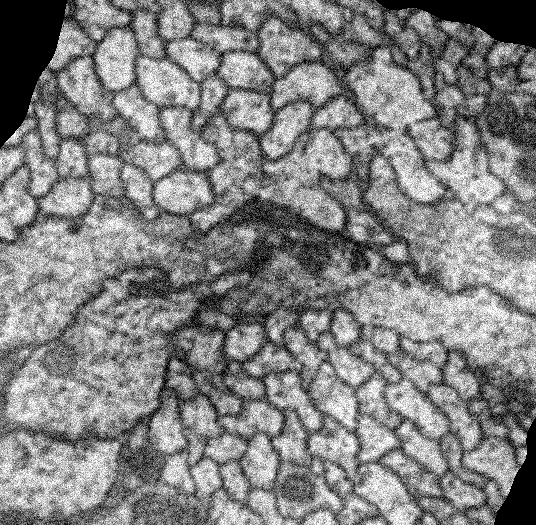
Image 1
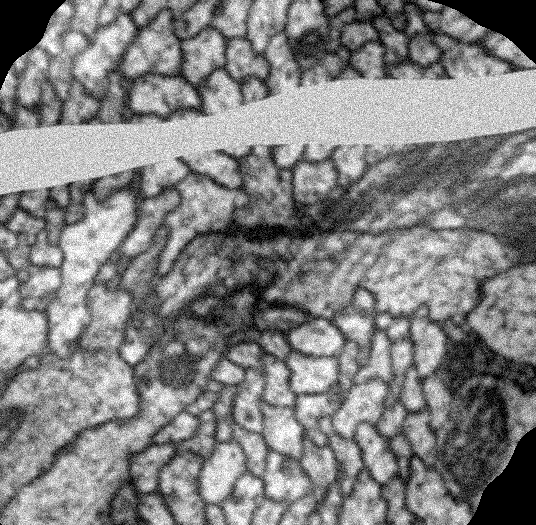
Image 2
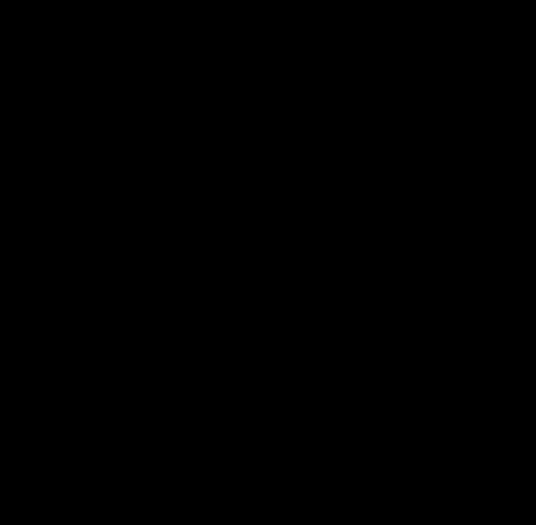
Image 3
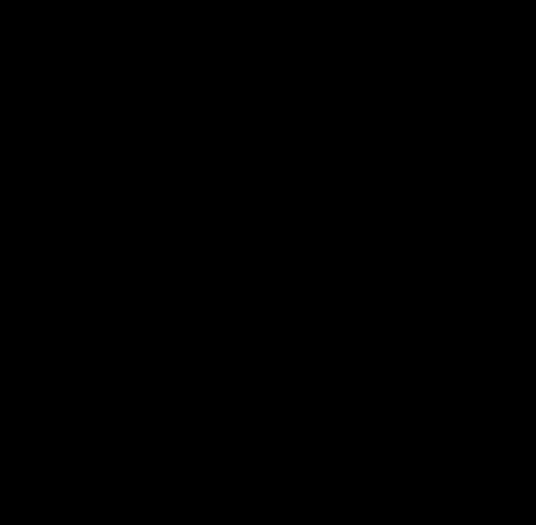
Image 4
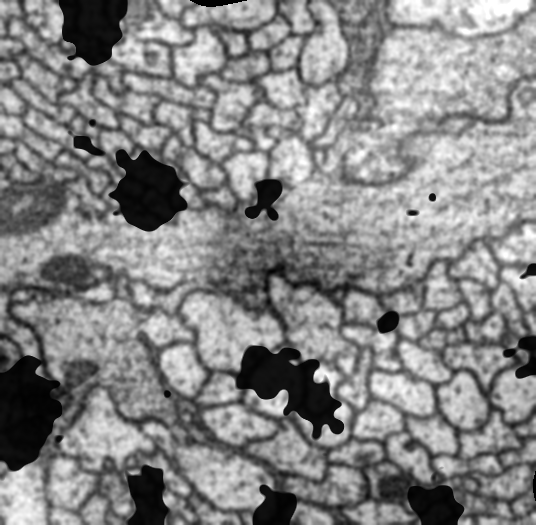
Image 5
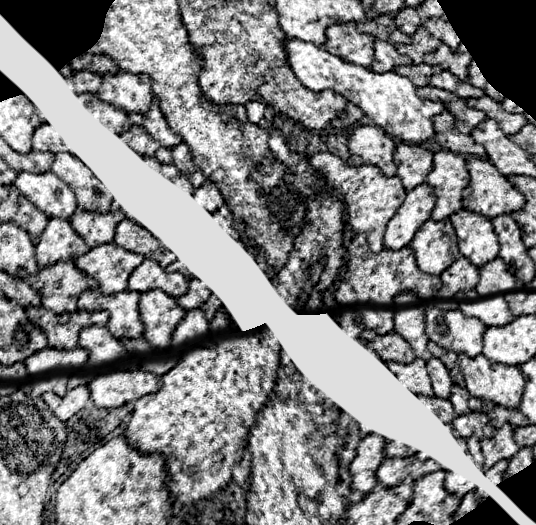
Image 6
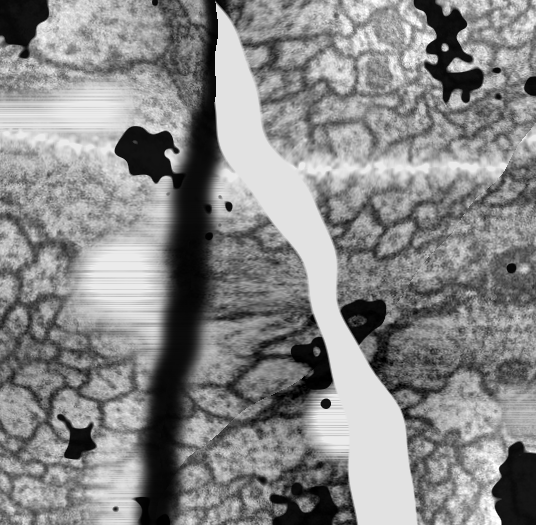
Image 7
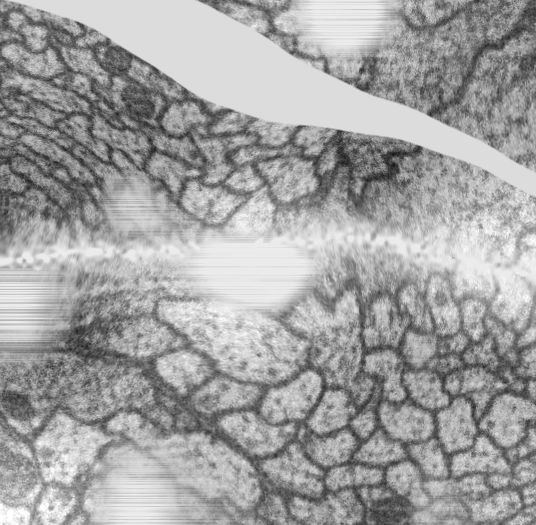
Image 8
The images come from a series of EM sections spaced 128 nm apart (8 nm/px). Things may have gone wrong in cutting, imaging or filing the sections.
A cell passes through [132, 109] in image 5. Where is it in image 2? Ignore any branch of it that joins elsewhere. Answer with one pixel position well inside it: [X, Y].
[319, 466]

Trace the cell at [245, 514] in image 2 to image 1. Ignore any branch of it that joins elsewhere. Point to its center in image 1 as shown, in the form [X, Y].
[426, 450]

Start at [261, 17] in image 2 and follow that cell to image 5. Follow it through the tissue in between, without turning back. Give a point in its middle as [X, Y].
[413, 398]

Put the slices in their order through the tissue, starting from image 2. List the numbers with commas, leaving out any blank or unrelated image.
2, 6, 1, 8, 7, 5

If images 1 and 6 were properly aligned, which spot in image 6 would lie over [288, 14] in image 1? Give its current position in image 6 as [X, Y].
[515, 175]

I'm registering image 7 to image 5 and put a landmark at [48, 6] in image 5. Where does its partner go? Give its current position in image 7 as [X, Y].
[468, 46]

